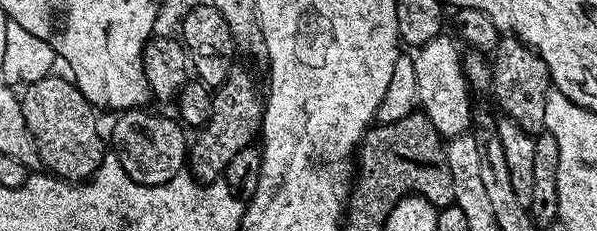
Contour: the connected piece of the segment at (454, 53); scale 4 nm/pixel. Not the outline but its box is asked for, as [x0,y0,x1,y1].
[413,35,475,141]

